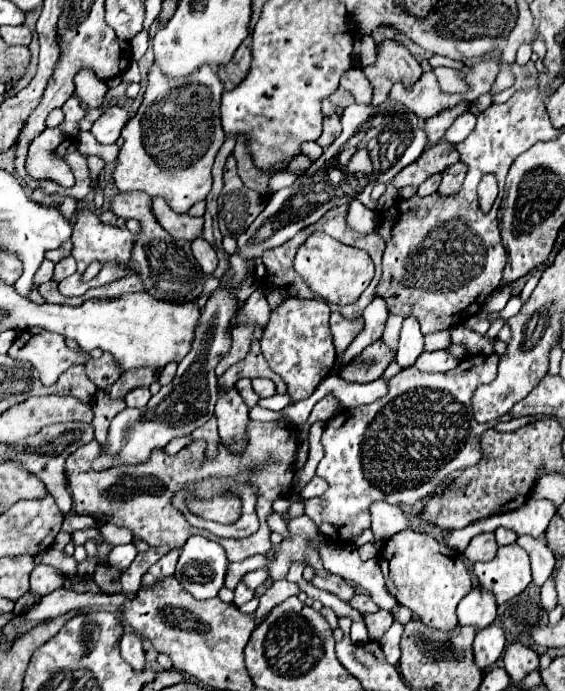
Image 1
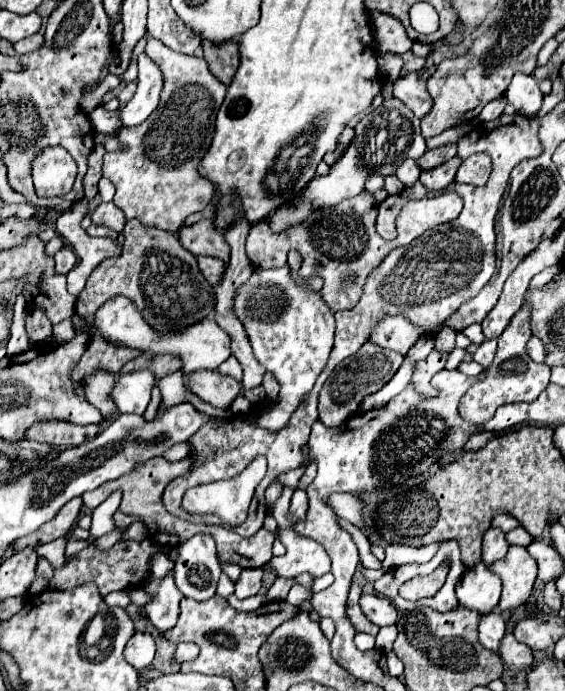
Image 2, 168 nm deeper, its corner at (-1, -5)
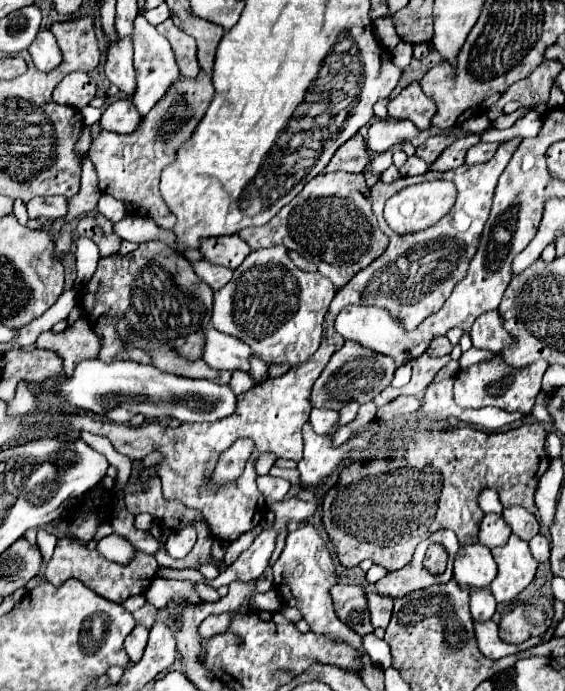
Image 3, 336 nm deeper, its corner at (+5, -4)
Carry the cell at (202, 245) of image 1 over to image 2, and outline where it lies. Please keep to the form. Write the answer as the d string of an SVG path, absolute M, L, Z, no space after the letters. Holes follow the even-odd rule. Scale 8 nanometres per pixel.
M197 257L199 259L199 269L205 275L205 279L215 287L221 283L223 273L225 273L225 263L217 261L213 257Z

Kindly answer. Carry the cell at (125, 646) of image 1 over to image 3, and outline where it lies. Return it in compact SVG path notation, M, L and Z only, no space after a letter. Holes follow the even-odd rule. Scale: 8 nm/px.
M135 626L133 632L127 636L125 650L127 650L127 654L129 654L129 658L131 658L133 664L141 660L145 644L147 644L147 638L149 638L149 630L145 626Z

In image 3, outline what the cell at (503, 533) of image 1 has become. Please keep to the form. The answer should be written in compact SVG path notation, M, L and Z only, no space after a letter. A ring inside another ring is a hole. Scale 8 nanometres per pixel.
M507 508L507 510L503 510L503 520L509 524L511 532L517 534L525 542L529 542L541 530L537 516L523 510L523 508Z

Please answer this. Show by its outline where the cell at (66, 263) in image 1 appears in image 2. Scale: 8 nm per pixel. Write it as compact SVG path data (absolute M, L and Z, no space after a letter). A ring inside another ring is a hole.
M63 247L63 249L59 249L57 253L55 253L55 271L57 273L69 273L69 269L73 269L73 265L75 265L75 253L71 251L71 249L67 249L67 247Z

